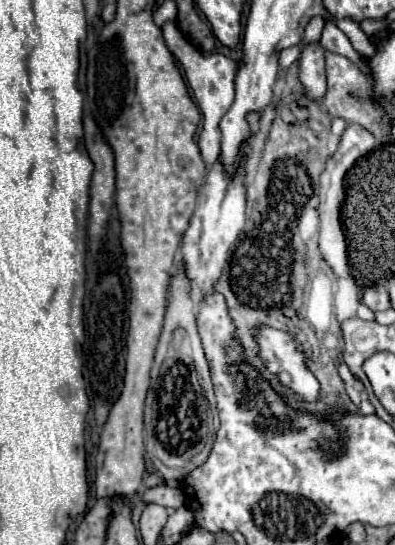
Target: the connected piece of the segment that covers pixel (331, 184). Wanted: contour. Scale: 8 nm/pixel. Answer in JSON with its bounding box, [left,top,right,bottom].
[319,123,379,275]

